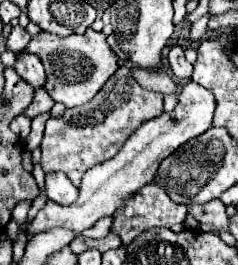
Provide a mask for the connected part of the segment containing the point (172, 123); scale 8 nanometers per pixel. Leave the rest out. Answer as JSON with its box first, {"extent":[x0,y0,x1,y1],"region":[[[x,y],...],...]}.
{"extent":[28,80,216,234],"region":[[[192,80],[184,82],[180,100],[172,112],[160,114],[158,118],[144,122],[124,142],[124,146],[118,150],[118,154],[114,158],[90,168],[82,178],[80,196],[74,204],[62,206],[52,200],[46,200],[44,208],[32,220],[28,234],[44,232],[44,230],[50,230],[56,226],[62,226],[62,228],[68,228],[68,230],[80,234],[82,230],[92,228],[100,218],[112,216],[112,212],[116,212],[116,208],[120,208],[120,202],[124,202],[124,198],[132,198],[132,194],[136,194],[136,190],[140,190],[140,186],[146,186],[152,182],[160,162],[166,156],[170,156],[176,148],[180,148],[188,140],[204,134],[212,126],[214,110],[216,110],[216,98],[204,86],[200,86]]]}

